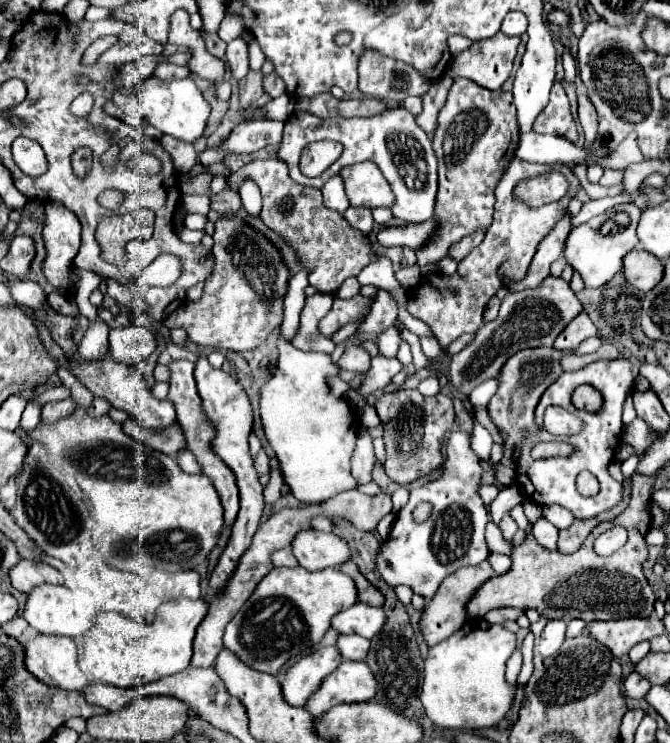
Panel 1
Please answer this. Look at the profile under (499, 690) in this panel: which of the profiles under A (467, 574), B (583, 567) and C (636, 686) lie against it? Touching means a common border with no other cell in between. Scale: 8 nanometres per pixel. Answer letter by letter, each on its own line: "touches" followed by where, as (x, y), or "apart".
A: touches (449, 635)
B: touches (475, 617)
C: apart

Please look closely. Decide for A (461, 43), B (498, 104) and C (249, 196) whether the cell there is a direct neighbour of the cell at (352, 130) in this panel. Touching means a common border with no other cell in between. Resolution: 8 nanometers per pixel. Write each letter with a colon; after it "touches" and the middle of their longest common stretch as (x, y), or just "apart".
A: apart
B: touches (437, 175)
C: apart

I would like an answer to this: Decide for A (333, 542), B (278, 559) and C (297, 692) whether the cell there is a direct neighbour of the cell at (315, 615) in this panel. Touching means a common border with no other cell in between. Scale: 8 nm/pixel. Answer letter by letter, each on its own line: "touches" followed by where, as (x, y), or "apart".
A: touches (317, 570)
B: touches (285, 566)
C: touches (312, 650)

